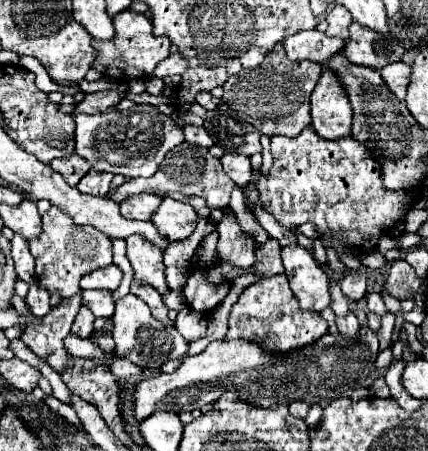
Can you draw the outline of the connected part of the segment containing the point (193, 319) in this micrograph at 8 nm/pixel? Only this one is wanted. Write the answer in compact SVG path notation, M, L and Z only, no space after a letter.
M185 307L183 311L179 311L179 315L175 319L175 327L187 341L201 339L201 337L205 337L205 331L207 331L207 315L195 313L195 309Z

